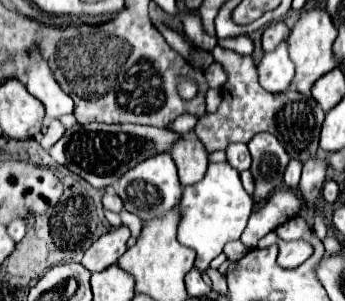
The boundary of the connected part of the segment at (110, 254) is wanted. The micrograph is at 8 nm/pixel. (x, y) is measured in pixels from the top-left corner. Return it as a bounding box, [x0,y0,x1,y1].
[82,225,130,271]

